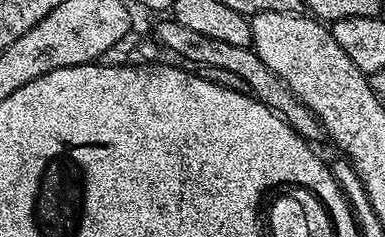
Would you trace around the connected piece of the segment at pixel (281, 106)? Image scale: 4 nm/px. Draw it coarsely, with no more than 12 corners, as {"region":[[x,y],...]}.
{"region":[[166,18],[157,40],[193,66],[239,74],[249,92],[304,140],[319,118],[252,47],[207,38]]}

